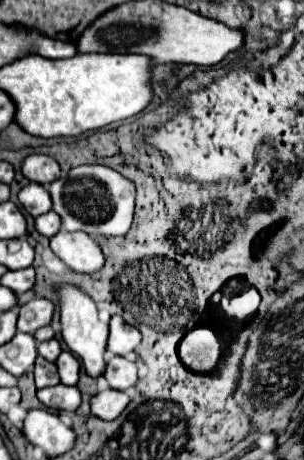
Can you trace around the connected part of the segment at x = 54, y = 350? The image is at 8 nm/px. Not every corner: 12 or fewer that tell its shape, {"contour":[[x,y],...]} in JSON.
{"contour":[[57,339],[39,343],[39,355],[57,361],[61,343]]}

